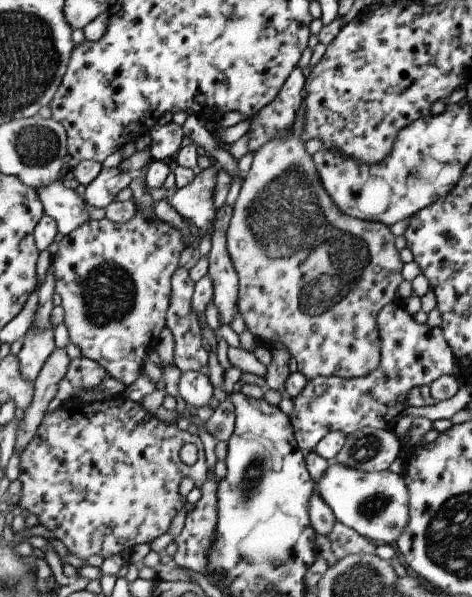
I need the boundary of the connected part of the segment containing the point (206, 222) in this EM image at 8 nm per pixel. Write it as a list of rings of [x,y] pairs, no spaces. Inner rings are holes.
[[[209,165],[194,175],[188,184],[180,185],[167,196],[170,206],[198,228],[200,238],[211,235],[213,229],[216,209],[212,192],[218,169],[217,166]]]

